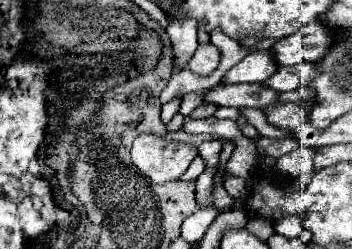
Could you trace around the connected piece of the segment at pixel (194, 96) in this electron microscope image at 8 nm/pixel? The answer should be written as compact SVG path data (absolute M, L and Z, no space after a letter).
M208 89L185 94L182 98L179 112L187 117L195 108L203 103L203 96L207 91Z

